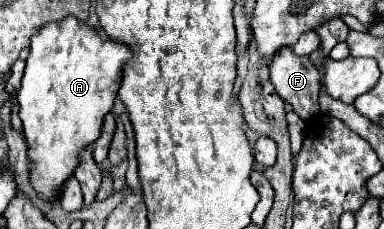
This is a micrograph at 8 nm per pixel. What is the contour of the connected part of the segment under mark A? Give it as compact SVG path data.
M73 16L43 24L41 30L31 38L27 66L17 100L19 116L23 120L23 136L29 148L27 154L31 160L31 184L41 198L53 200L59 196L61 184L73 176L79 152L99 138L103 118L113 108L117 90L121 86L123 68L131 58L133 52L129 52L127 44L101 36L101 32Z

